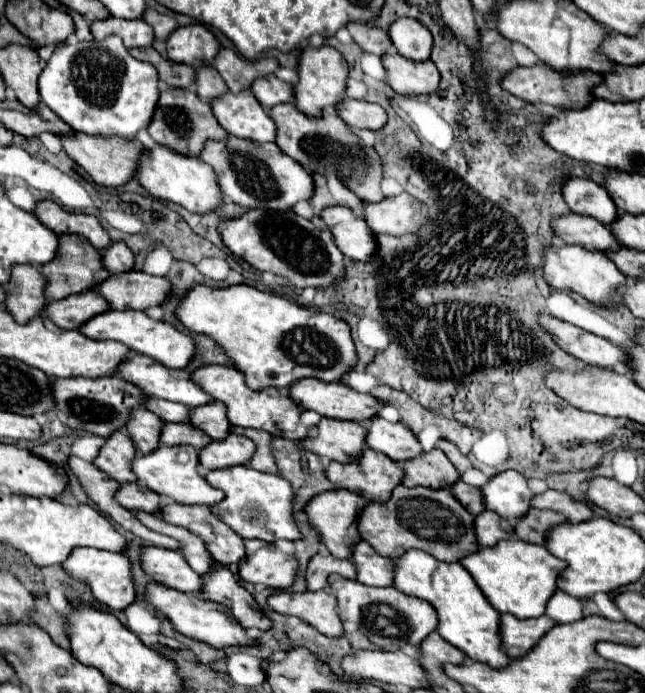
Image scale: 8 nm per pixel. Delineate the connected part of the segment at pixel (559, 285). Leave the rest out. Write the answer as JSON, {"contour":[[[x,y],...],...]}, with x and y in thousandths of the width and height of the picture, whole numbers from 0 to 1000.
{"contour":[[[895,352],[845,355],[842,358],[842,401],[851,413],[864,418],[895,421],[913,436],[929,439],[929,442],[947,442],[947,436],[960,436],[957,413],[963,413],[969,404],[960,387],[947,375],[941,375],[938,367],[898,358]]]}

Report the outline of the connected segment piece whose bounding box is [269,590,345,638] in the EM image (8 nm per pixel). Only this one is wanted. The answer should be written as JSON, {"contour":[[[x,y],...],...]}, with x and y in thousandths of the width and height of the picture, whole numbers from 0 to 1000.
{"contour":[[[507,851],[495,854],[470,854],[470,857],[451,857],[451,854],[429,854],[417,863],[417,874],[436,886],[451,886],[467,892],[470,898],[491,906],[498,915],[526,921],[535,915],[532,898],[522,886],[519,860]]]}

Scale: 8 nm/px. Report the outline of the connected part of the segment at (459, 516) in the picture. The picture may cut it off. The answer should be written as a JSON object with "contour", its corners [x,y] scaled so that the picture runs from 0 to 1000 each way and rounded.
{"contour":[[[622,698],[609,707],[603,724],[575,724],[563,736],[557,747],[557,768],[566,782],[572,782],[591,802],[600,805],[619,805],[622,797],[647,791],[684,811],[712,811],[718,802],[743,794],[733,745],[693,704],[628,704]]]}

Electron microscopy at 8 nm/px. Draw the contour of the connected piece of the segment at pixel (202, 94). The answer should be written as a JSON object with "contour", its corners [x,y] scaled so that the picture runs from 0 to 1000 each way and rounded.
{"contour":[[[315,92],[315,98],[302,101],[302,133],[312,144],[327,147],[330,141],[352,133],[352,121],[340,110],[340,104],[333,104],[330,95]]]}

